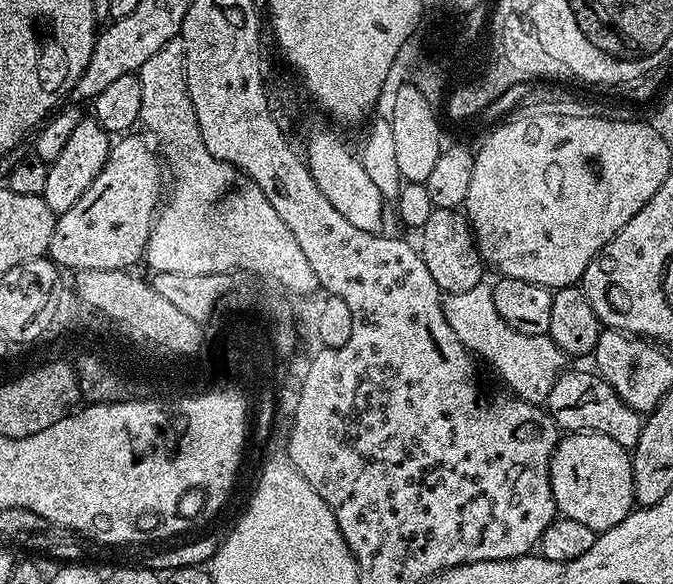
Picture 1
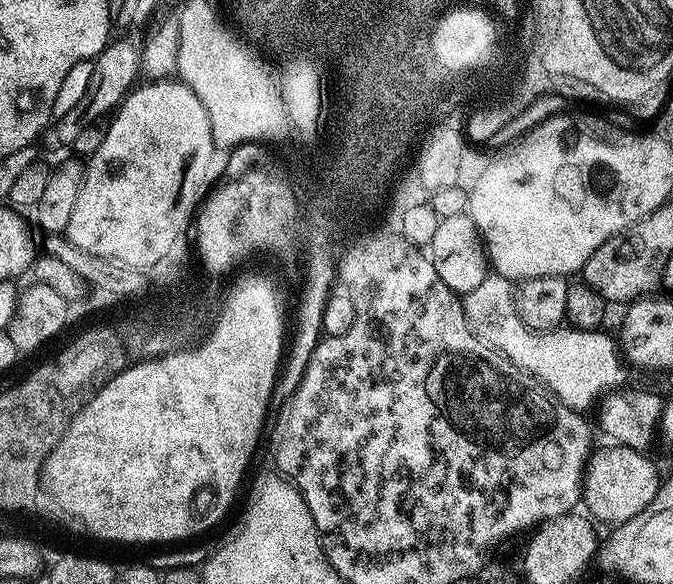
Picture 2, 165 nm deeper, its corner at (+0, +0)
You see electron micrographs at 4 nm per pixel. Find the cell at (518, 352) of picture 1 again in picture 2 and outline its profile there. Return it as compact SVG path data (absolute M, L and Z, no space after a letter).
M490 274L474 290L470 290L463 297L464 313L468 319L468 325L472 327L476 337L486 342L494 350L506 354L510 362L514 362L525 374L531 374L552 393L559 403L573 408L575 412L587 413L587 408L597 403L605 394L619 389L624 380L624 368L620 365L621 353L618 351L618 344L612 340L603 330L585 330L573 326L561 326L552 328L548 332L536 332L527 328L518 318L516 309L516 298L514 295L513 281L504 276Z

